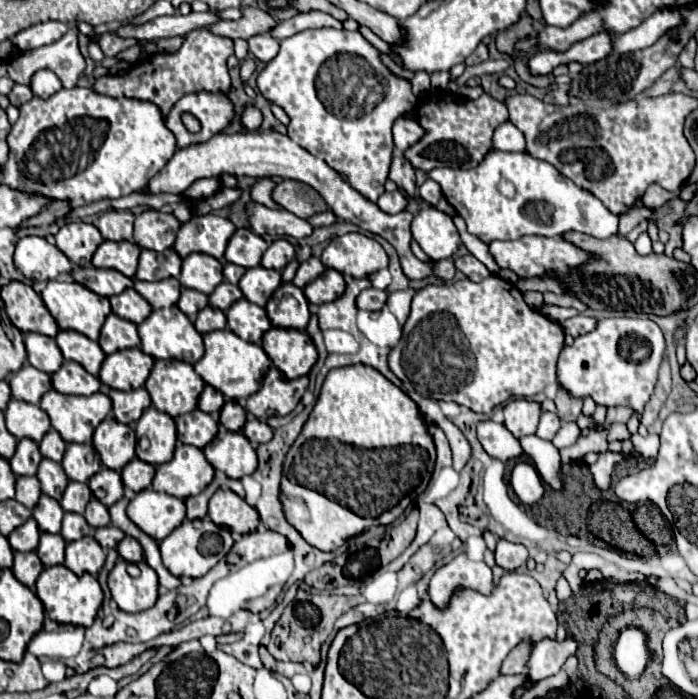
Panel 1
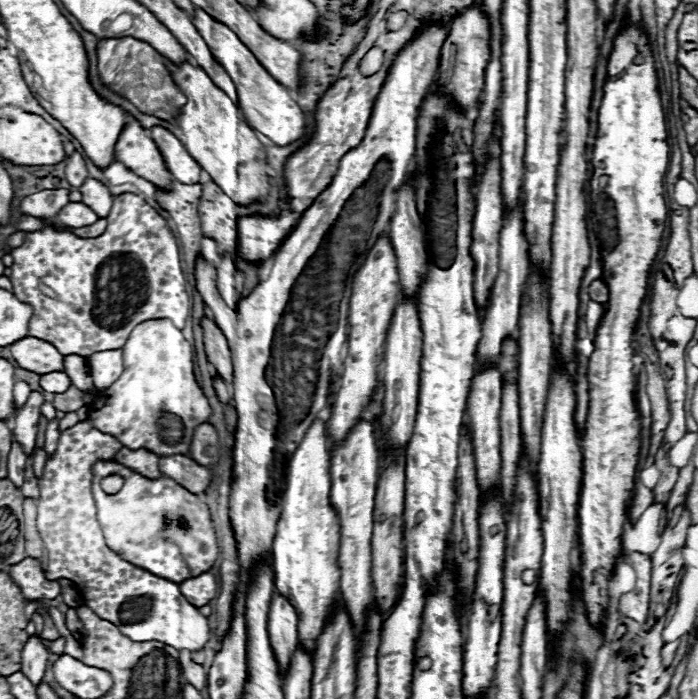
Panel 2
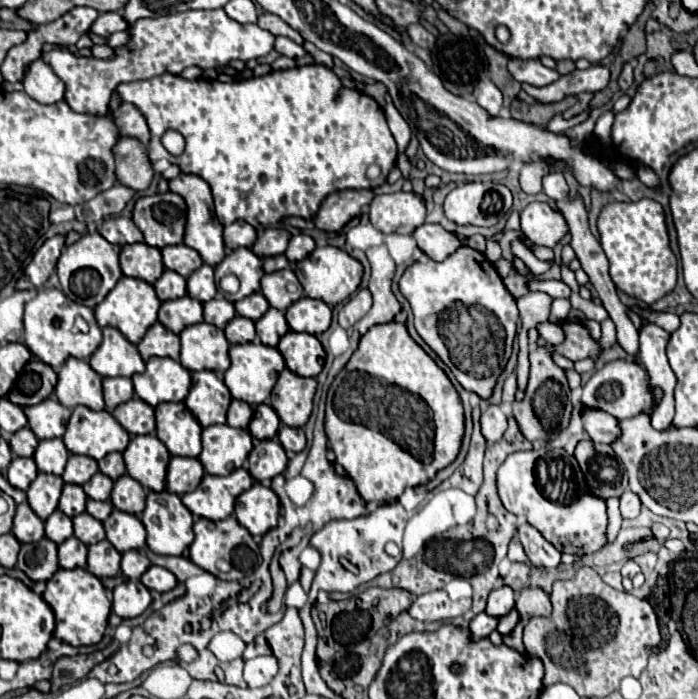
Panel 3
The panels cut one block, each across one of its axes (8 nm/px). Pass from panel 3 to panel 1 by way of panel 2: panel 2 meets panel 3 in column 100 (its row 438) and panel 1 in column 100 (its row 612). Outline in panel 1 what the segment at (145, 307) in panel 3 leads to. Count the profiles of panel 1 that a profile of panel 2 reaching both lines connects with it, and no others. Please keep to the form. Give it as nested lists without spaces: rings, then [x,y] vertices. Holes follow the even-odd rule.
[[[50,280],[40,296],[42,296],[46,308],[50,310],[50,314],[54,316],[54,320],[58,322],[60,330],[74,330],[74,332],[80,332],[80,334],[88,336],[90,340],[98,340],[100,328],[102,328],[106,316],[112,312],[108,298],[102,298],[102,296],[94,294],[92,290],[88,290],[86,286],[82,286],[78,282]]]

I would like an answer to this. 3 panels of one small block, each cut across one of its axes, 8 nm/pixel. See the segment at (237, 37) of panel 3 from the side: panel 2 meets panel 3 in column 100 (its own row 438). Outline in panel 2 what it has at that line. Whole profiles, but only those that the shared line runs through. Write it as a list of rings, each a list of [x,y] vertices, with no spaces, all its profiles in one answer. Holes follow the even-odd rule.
[[[90,420],[78,422],[60,434],[58,448],[46,460],[42,478],[38,478],[38,534],[48,550],[46,578],[72,580],[84,604],[102,620],[116,624],[134,642],[160,640],[178,650],[200,650],[210,640],[212,630],[208,618],[182,596],[180,586],[122,560],[104,544],[90,490],[90,468],[96,460],[114,460],[120,448],[122,444],[114,436],[98,432]]]

